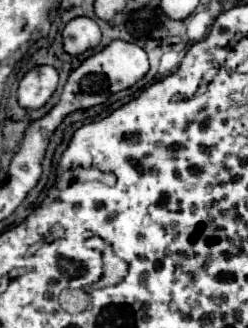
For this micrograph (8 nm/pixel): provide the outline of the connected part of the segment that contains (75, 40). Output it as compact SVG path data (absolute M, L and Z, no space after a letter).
M76 17L66 25L62 37L64 37L64 51L66 53L82 55L88 49L98 47L102 33L100 33L100 27L96 25L94 19Z

